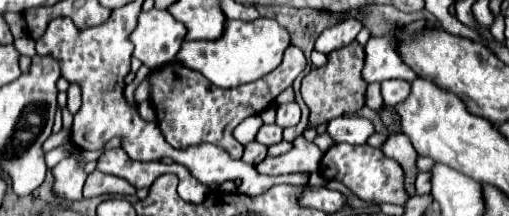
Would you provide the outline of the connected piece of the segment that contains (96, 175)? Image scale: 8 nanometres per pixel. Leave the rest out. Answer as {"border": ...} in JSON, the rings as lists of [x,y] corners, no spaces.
{"border":[[[91,172],[85,180],[83,186],[83,198],[93,198],[93,196],[103,196],[103,194],[135,194],[135,186],[131,186],[127,180],[103,174],[103,172]]]}

